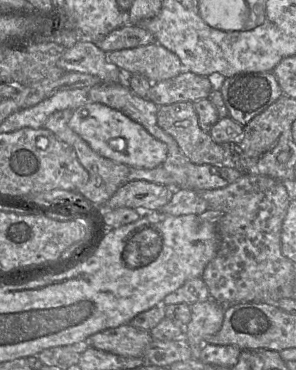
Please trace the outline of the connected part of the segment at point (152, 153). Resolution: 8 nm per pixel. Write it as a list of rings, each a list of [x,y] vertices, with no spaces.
[[[89,102],[73,111],[69,127],[88,143],[93,151],[116,163],[135,168],[153,169],[167,158],[167,145],[153,137],[142,125],[118,110]]]

